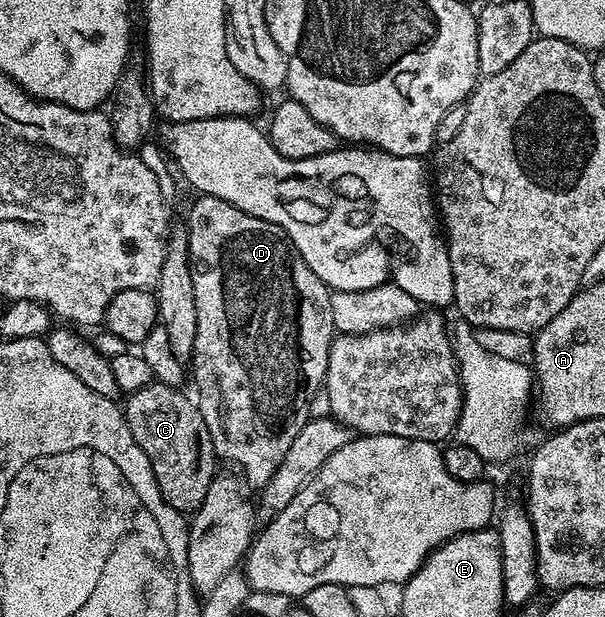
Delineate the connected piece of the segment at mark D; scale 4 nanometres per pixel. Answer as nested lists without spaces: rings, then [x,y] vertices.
[[[201,195],[193,203],[189,211],[189,268],[191,281],[195,285],[195,313],[199,313],[199,325],[195,329],[195,349],[191,360],[191,379],[197,382],[195,402],[203,413],[203,421],[207,421],[207,433],[211,433],[213,448],[218,460],[234,463],[242,480],[250,488],[260,489],[271,481],[275,469],[283,465],[287,451],[295,442],[295,437],[307,425],[311,418],[309,410],[313,407],[313,398],[322,390],[329,364],[329,347],[335,338],[335,328],[331,317],[331,292],[329,286],[315,273],[311,273],[311,265],[303,261],[303,257],[293,248],[292,241],[285,236],[285,230],[279,225],[271,225],[271,221],[263,221],[259,217],[251,217],[251,213],[243,213],[243,209],[235,209],[227,201],[219,197]]]

